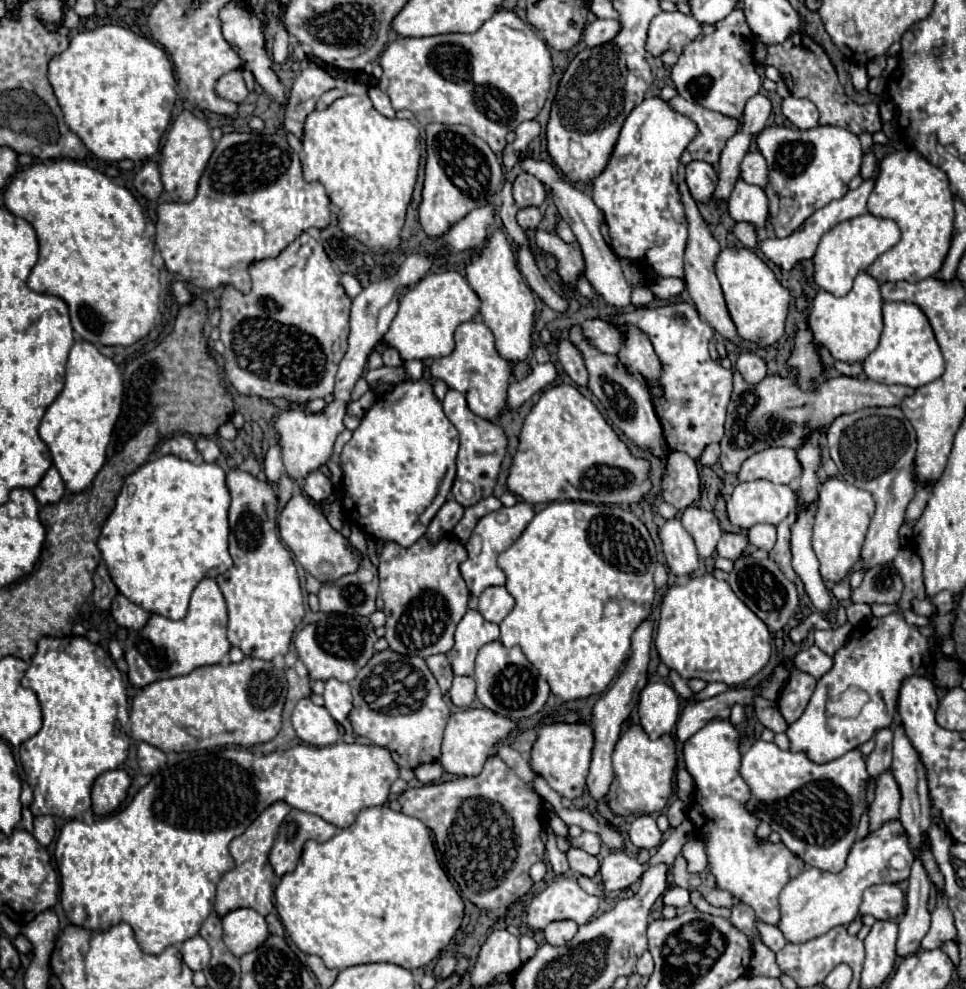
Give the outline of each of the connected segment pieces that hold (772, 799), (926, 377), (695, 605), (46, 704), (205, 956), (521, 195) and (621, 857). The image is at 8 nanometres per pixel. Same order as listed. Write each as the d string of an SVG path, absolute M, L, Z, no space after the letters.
M758 739L742 755L740 775L752 791L748 809L758 819L768 821L790 851L800 855L806 865L822 871L844 869L848 851L856 841L860 815L866 807L868 773L864 755L858 749L818 765L802 751L782 751L776 743Z
M884 303L884 331L878 347L866 357L864 373L868 379L886 385L922 387L944 373L944 357L934 339L926 315L914 303Z
M712 575L692 577L686 585L674 585L668 589L668 593L662 599L660 605L660 621L656 629L656 649L660 653L660 659L680 673L684 679L704 679L704 681L722 681L728 687L742 685L750 677L762 671L762 667L770 661L772 645L770 645L770 631L766 623L756 617L728 587L726 581L718 581Z
M44 637L38 643L38 653L32 657L22 685L36 693L44 715L42 729L20 747L20 763L34 793L32 809L44 815L82 819L84 811L92 807L90 793L96 777L104 771L118 769L128 755L128 695L122 673L114 665L112 657L100 645L90 643L86 637Z
M200 935L184 941L182 945L182 959L192 971L200 971L210 963L210 947L204 943Z
M524 171L514 179L514 191L512 193L514 193L514 201L520 209L532 207L532 205L538 207L546 197L544 185L536 177L532 177Z
M616 851L604 857L600 863L600 875L602 875L602 885L606 891L620 891L630 887L634 881L642 877L646 871L646 865L638 863L634 857Z

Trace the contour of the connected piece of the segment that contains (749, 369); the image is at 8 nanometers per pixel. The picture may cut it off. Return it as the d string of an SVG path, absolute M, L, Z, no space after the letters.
M742 353L734 365L734 369L744 377L746 383L760 383L766 377L766 363L754 353Z

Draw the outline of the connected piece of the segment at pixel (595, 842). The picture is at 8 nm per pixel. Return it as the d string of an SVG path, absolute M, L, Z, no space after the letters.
M584 831L580 837L572 837L570 839L570 845L572 847L580 847L580 849L584 849L590 855L598 855L600 853L600 847L602 847L602 841L600 841L600 837L596 833Z

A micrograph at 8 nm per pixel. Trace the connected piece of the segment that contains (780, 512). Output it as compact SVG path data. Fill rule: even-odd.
M764 479L738 483L726 503L732 525L750 529L756 523L782 523L796 507L796 493L788 485L776 485Z

